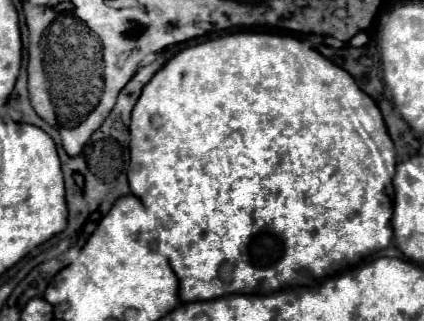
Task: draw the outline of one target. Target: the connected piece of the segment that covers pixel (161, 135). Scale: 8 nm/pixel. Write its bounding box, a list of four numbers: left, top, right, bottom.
[129,33,395,303]

